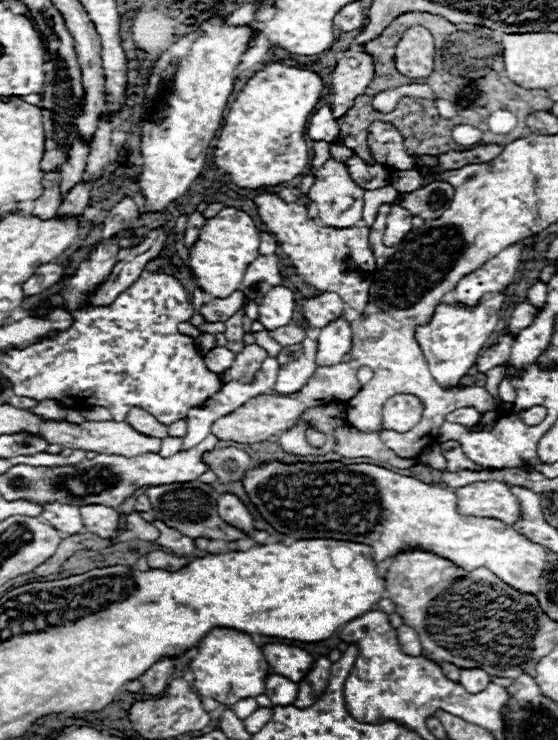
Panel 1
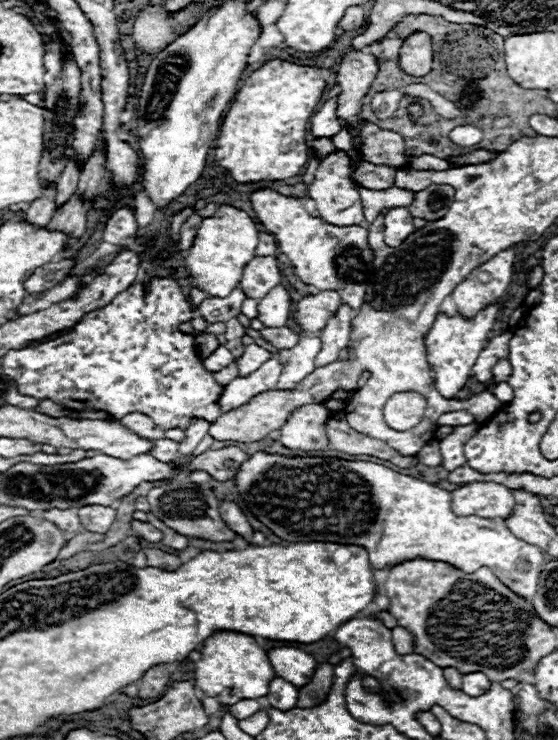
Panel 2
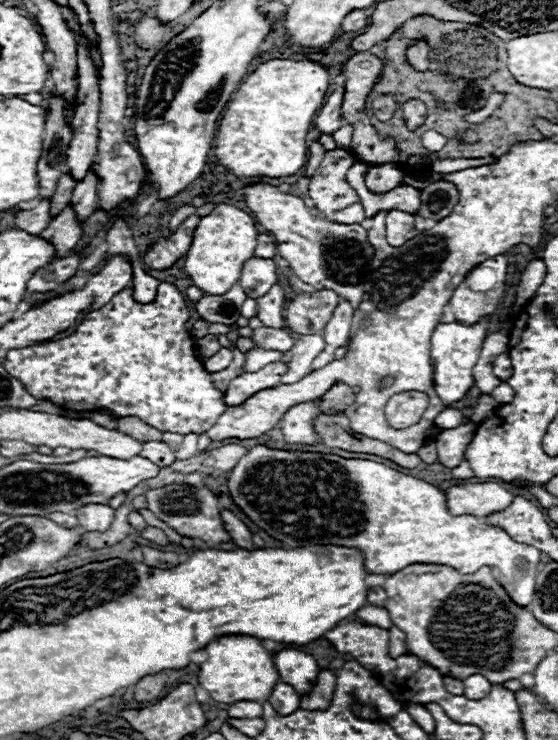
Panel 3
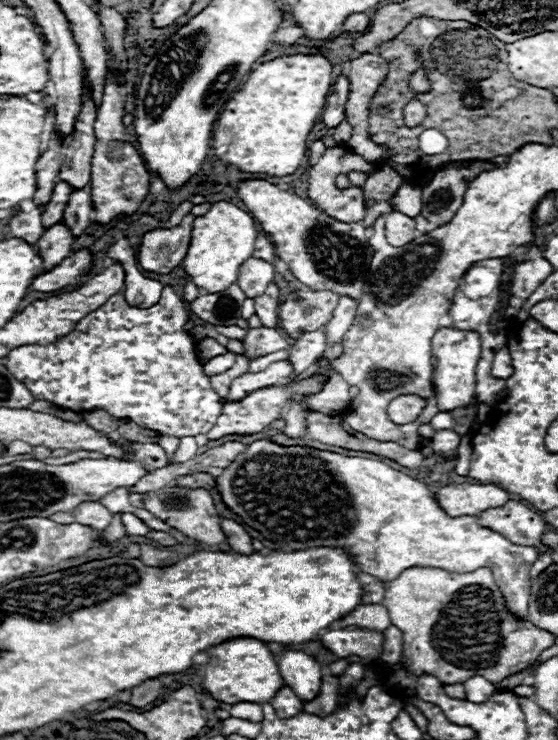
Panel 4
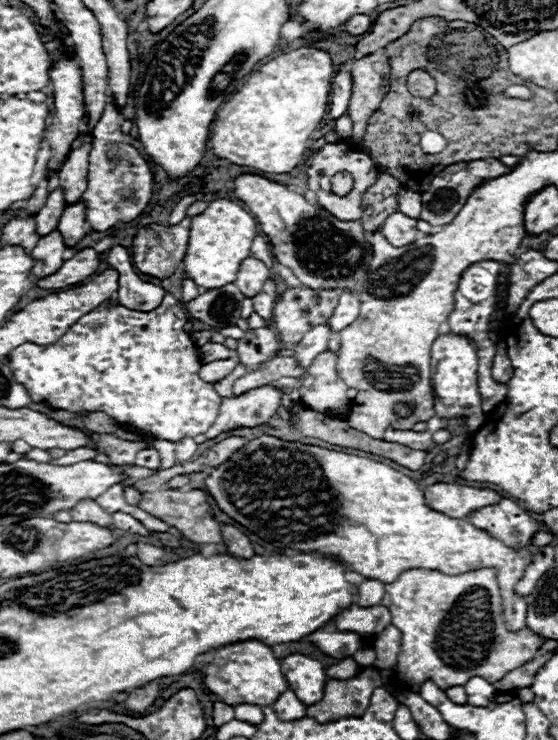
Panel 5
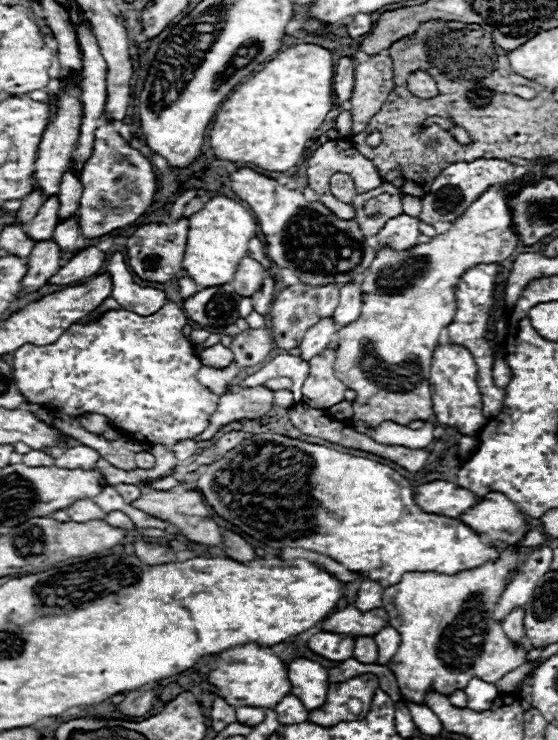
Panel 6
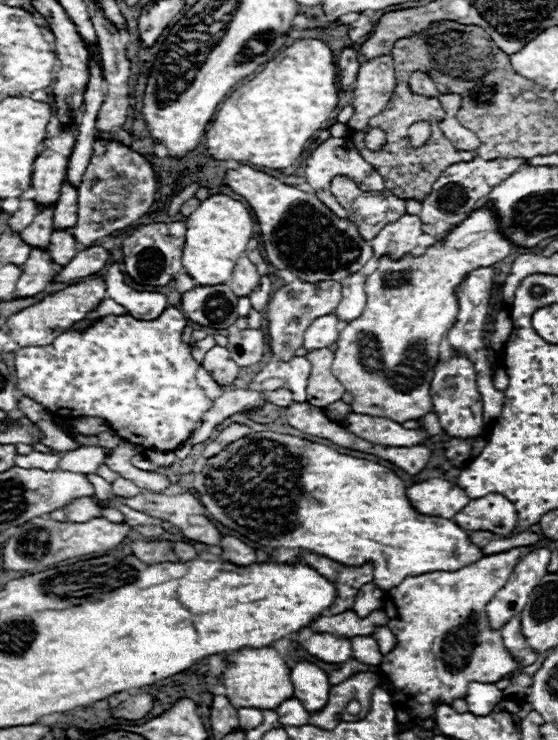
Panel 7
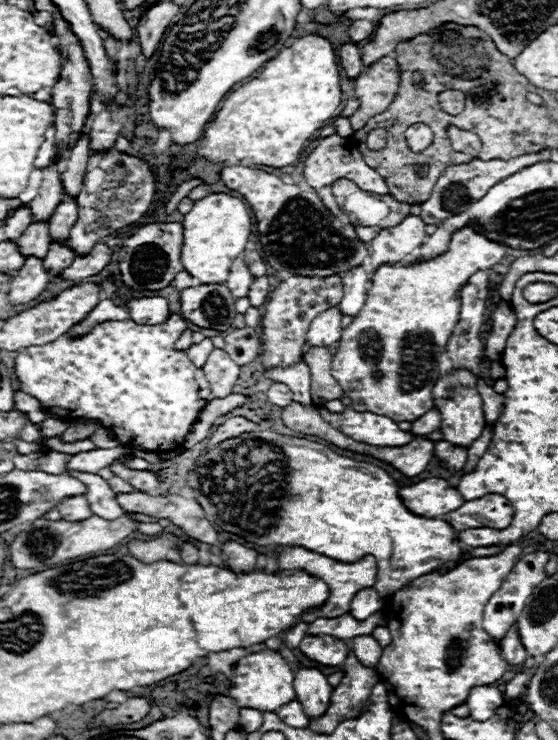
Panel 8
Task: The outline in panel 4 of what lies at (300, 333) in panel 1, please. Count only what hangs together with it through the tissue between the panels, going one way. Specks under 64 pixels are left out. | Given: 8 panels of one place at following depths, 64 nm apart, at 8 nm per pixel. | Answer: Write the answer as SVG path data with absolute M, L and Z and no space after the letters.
M252 328L248 330L246 338L244 338L244 346L246 358L254 358L254 356L264 356L276 350L286 350L290 346L290 340L276 328Z

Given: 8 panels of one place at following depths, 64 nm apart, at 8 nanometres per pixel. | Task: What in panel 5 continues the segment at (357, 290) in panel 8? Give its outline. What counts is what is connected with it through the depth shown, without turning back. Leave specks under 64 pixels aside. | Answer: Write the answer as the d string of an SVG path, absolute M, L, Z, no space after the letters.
M342 292L340 300L338 300L338 306L334 308L332 318L328 320L332 332L338 334L344 328L348 328L348 324L352 324L358 318L358 312L360 312L360 300L356 298L356 294Z

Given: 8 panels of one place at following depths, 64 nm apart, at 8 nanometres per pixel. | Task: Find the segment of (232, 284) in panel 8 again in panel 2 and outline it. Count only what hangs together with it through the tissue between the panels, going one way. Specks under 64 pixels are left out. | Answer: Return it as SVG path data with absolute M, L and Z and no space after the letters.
M256 256L256 260L252 260L248 264L248 268L244 268L244 276L240 280L240 288L244 290L244 294L248 298L264 298L274 286L280 284L280 270L278 270L278 262L274 256Z

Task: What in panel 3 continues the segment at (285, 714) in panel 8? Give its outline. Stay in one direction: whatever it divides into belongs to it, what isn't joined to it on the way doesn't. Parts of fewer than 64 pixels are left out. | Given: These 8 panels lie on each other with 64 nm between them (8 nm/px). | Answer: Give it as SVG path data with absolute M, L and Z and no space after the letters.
M278 682L274 686L268 702L274 706L276 712L280 712L282 716L286 716L286 714L292 714L300 706L300 696L298 696L298 692L290 684Z

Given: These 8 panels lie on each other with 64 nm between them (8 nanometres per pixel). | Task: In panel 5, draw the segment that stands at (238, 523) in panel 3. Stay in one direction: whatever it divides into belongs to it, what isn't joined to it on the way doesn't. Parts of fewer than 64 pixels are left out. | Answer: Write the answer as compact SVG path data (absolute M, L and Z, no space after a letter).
M222 524L222 536L224 536L224 544L226 544L230 554L234 554L238 558L252 558L254 556L252 542L236 526Z

